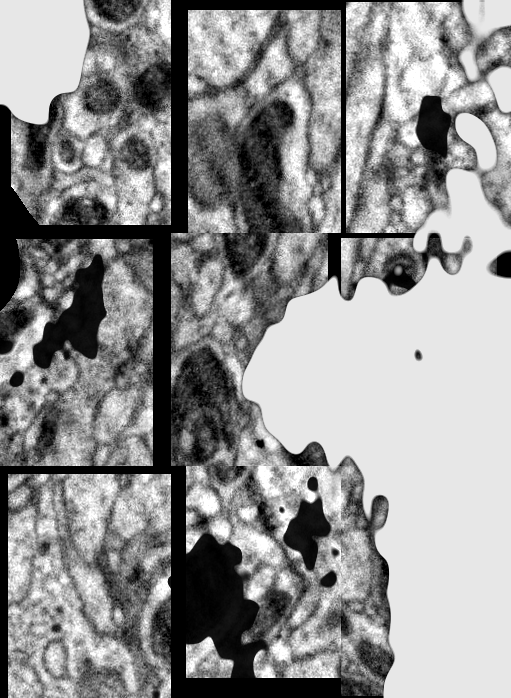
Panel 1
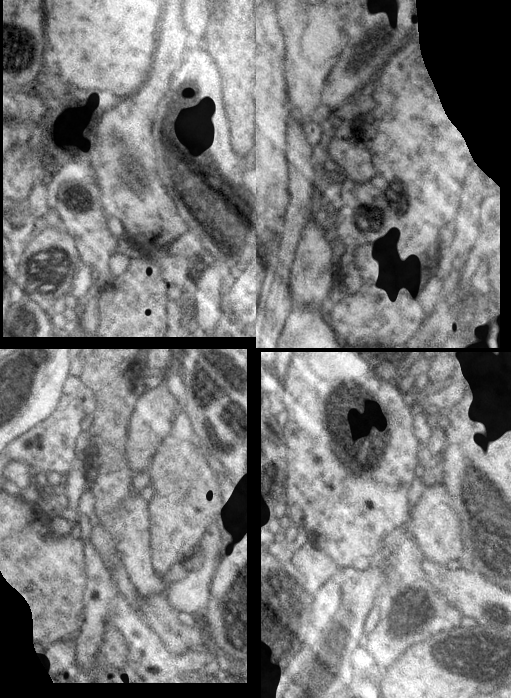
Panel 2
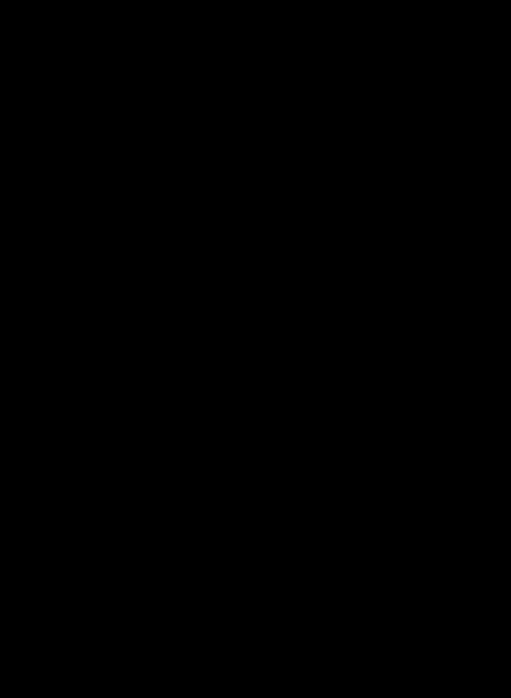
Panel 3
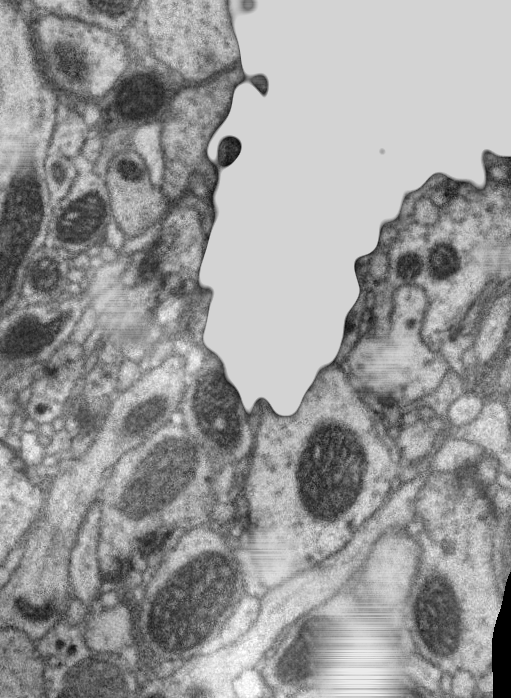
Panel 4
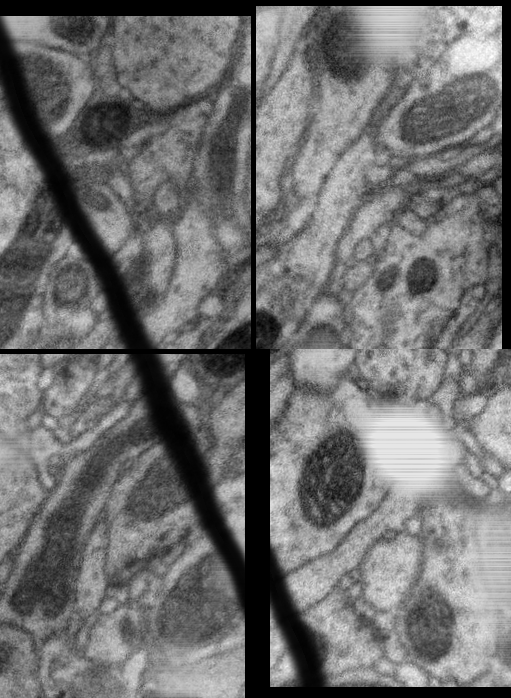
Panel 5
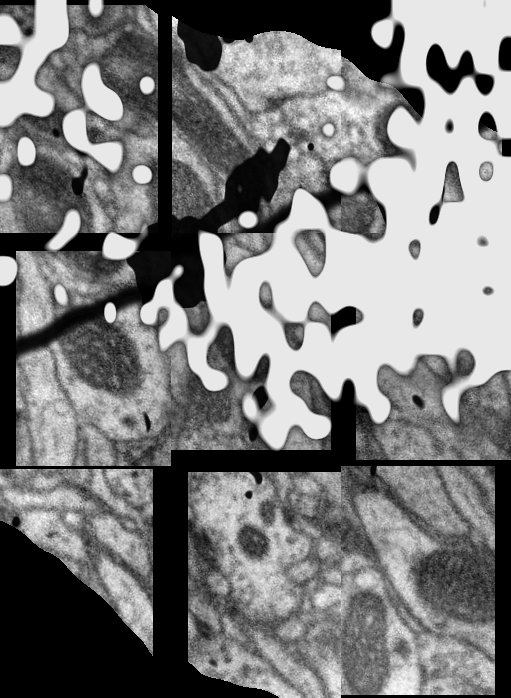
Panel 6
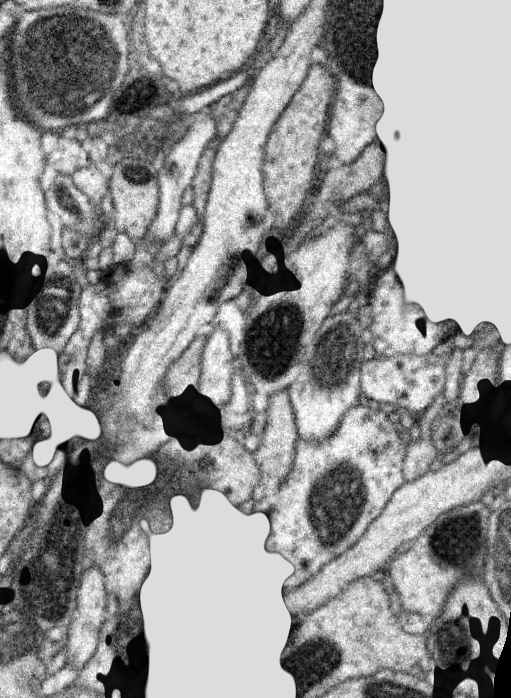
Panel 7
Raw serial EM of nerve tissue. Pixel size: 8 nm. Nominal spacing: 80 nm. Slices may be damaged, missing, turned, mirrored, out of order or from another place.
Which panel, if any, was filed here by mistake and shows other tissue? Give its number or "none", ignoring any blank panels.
none

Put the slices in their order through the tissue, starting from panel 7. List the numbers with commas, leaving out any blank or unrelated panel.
7, 6, 5, 4, 2, 1

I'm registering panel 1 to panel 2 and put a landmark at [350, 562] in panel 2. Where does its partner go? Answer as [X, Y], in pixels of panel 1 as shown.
[293, 556]

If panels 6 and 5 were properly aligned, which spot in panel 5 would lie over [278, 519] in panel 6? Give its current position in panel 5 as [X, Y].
[386, 270]

